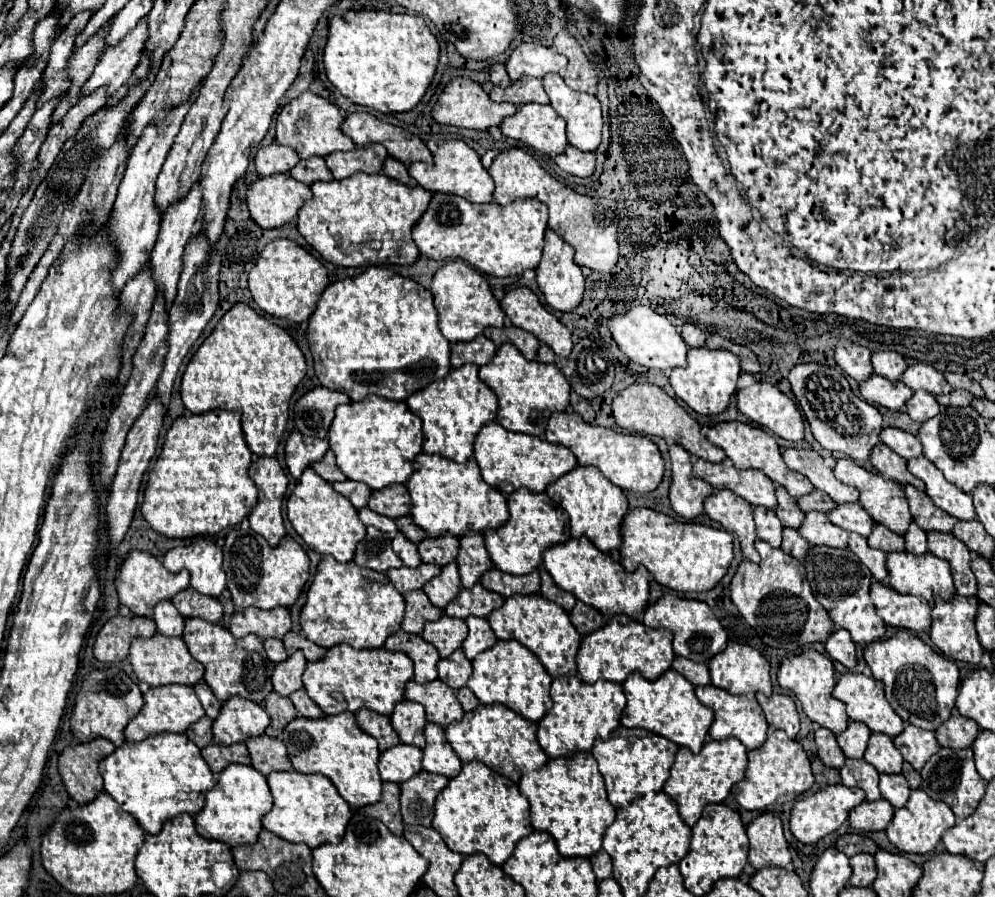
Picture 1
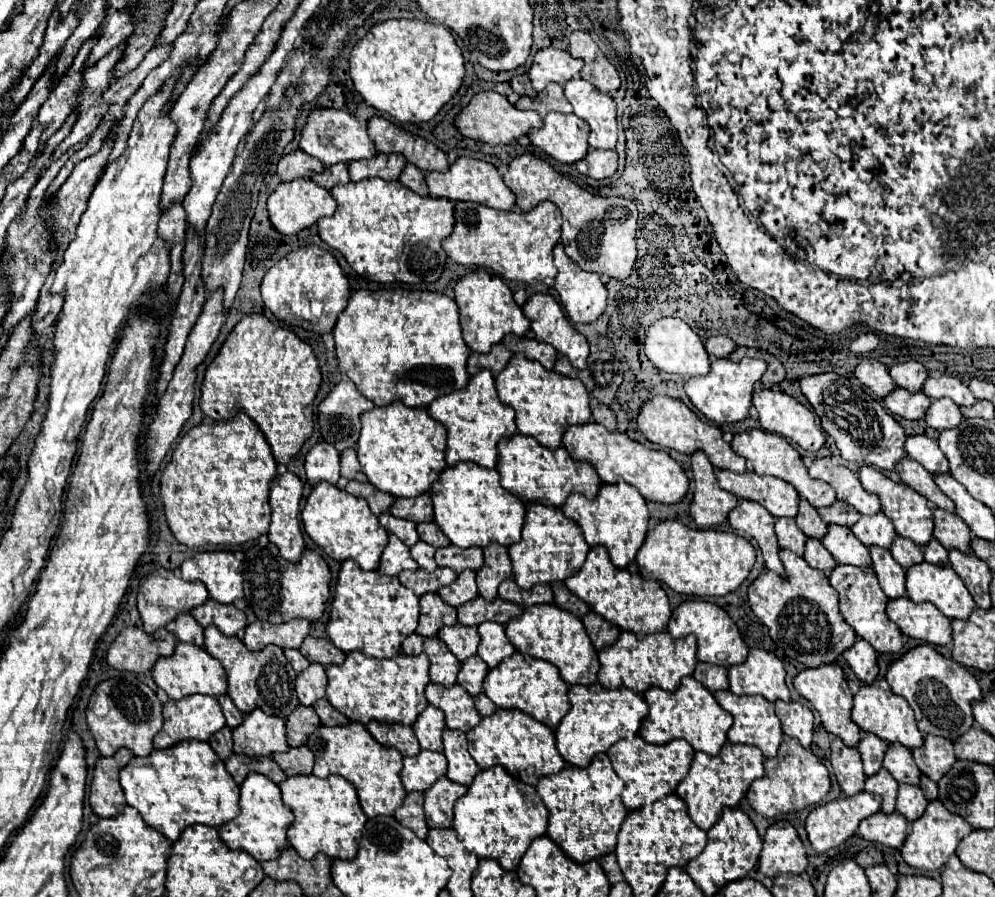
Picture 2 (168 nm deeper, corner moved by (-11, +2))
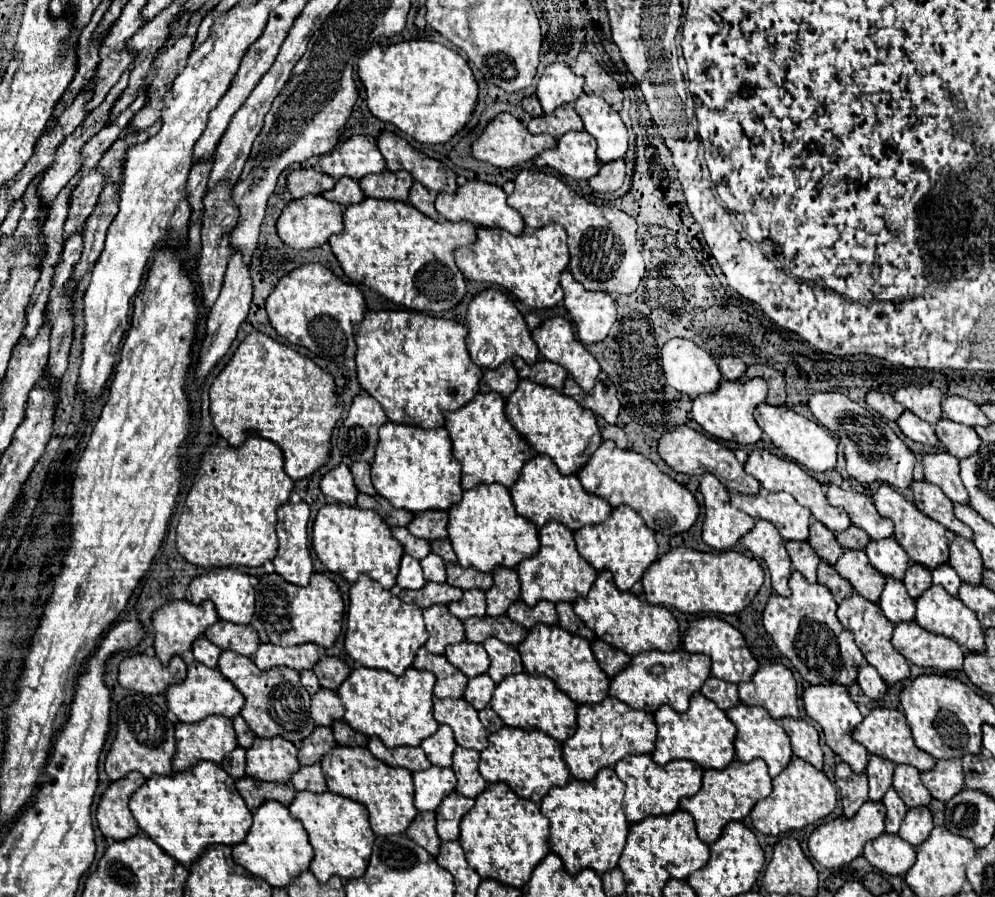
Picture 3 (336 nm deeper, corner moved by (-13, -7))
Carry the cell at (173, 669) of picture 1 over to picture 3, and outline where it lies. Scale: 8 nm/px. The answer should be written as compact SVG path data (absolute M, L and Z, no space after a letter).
M193 662L187 672L187 680L179 684L177 688L171 688L167 692L167 704L169 710L179 718L179 722L199 722L211 714L219 714L225 718L239 716L241 708L245 706L245 696L237 692L237 688L217 670L217 668L205 668L199 662Z

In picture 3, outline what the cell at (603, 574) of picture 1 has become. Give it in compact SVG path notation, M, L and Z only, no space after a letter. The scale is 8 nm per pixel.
M601 572L589 594L579 598L573 608L583 624L587 624L587 628L591 628L599 640L611 644L617 650L623 650L629 656L637 656L647 650L673 652L681 642L679 624L665 606L651 606L641 602L631 592L619 592L609 572Z

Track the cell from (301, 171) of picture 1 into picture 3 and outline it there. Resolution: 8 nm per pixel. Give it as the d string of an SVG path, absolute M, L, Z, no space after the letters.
M347 178L337 180L335 188L329 190L329 192L323 192L323 196L327 200L333 200L333 202L341 204L341 206L357 204L357 202L361 202L365 198L363 192L361 192L361 188L359 188L359 182L357 180L347 180Z

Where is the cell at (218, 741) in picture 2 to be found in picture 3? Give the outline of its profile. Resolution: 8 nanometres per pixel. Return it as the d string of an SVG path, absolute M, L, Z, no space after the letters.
M237 748L235 752L231 752L231 756L227 756L227 760L223 760L221 768L235 780L245 776L245 750Z

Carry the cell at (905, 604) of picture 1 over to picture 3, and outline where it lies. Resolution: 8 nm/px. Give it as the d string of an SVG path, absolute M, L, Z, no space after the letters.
M897 624L893 632L893 646L915 666L933 668L939 674L961 672L965 652L943 636L931 636L915 624Z

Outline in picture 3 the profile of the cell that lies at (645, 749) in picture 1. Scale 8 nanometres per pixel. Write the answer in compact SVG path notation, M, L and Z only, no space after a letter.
M633 754L615 766L617 776L623 780L627 786L625 800L623 800L623 812L627 816L629 824L641 822L647 816L661 816L661 814L671 814L679 808L681 798L689 798L701 788L701 776L703 768L691 760L673 760L671 764L659 766L651 760L649 754Z

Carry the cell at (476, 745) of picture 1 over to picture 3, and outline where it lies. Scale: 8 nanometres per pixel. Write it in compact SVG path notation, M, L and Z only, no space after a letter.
M503 726L499 732L489 736L489 746L481 752L479 772L487 782L505 782L519 798L527 798L535 804L541 804L549 788L563 786L571 778L563 760L561 742L543 732L523 732L521 728L511 726Z

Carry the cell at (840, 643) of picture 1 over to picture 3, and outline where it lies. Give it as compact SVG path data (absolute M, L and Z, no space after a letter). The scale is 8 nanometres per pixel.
M863 664L859 668L859 678L857 678L861 690L865 696L869 696L871 700L879 700L885 692L887 692L887 684L883 682L883 678L879 676L879 672L875 672L875 668L871 668L869 664Z

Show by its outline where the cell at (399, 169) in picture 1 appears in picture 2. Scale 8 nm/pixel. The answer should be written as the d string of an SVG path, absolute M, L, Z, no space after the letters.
M411 163L405 165L399 181L401 181L405 187L409 187L411 191L415 191L417 195L421 195L421 197L427 197L427 195L429 195L429 193L427 193L427 185L425 185L425 173L423 173L421 169L417 169L415 165L411 165Z

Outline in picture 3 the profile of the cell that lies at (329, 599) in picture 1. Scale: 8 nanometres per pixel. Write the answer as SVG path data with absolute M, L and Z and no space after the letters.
M359 576L349 594L345 634L347 654L361 666L381 668L393 672L395 676L401 676L407 668L413 666L417 650L427 642L427 630L421 612L423 610L415 604L405 604L389 590L383 590L383 586L369 576Z

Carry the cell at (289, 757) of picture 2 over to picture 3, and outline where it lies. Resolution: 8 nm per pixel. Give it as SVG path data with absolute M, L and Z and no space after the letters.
M321 764L303 766L299 772L295 772L295 776L291 776L291 784L295 786L295 790L309 790L315 794L327 792L327 784L325 784L325 776L321 772Z

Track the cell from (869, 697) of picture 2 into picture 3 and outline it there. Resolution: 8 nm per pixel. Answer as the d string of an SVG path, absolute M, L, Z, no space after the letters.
M889 708L871 710L865 716L865 720L859 724L859 728L855 728L853 740L863 744L871 754L887 758L887 760L891 760L895 764L915 766L919 772L927 772L927 770L935 768L935 758L927 756L927 752L923 752L923 750L919 750L915 746L913 736L911 736L911 728L909 728L909 724L905 720L905 714L901 710L889 710Z

